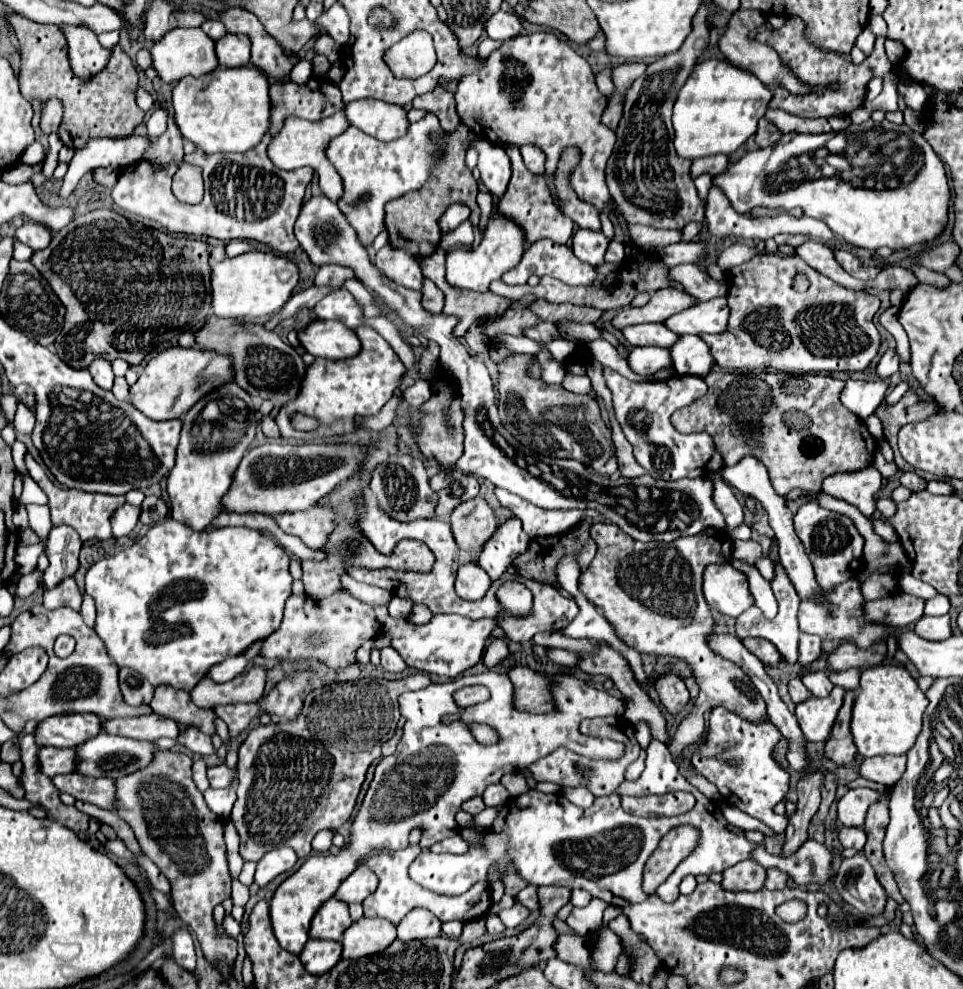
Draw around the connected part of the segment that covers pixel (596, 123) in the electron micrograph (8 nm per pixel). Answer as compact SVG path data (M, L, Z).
M552 32L520 34L506 40L488 58L482 58L482 68L478 72L466 74L462 76L462 80L458 80L456 102L462 122L472 132L476 130L476 134L482 136L484 140L490 140L500 146L506 144L538 146L546 154L546 164L544 164L546 176L552 176L556 172L560 152L566 146L578 146L582 150L582 160L580 166L574 170L574 174L570 174L570 182L582 200L594 204L598 210L608 206L610 194L604 182L604 170L606 170L606 160L616 142L616 132L612 132L600 122L600 116L606 108L606 96L598 92L590 64L582 56L578 56L564 40L560 40Z

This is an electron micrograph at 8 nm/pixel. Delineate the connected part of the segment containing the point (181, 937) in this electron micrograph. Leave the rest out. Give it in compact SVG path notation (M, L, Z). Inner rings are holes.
M174 930L172 934L172 958L178 966L186 970L194 970L196 966L196 952L194 952L194 942L188 930Z

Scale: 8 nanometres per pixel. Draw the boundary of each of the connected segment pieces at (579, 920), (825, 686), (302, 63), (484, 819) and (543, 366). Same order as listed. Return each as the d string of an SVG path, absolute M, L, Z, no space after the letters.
M592 898L592 902L584 908L574 908L572 914L566 918L566 924L576 932L576 934L590 934L602 924L602 912L608 904L604 900Z
M810 672L810 674L806 674L806 676L802 678L802 682L804 682L806 688L808 688L814 696L818 696L818 698L828 696L830 690L834 688L832 682L828 680L828 674L826 674L826 672Z
M300 60L290 73L290 80L297 84L306 84L312 77L312 64L307 60Z
M496 807L485 808L481 813L473 816L473 823L468 828L473 828L478 831L483 831L492 825L494 818L496 817Z
M540 350L538 354L536 354L536 360L538 360L538 364L540 364L540 370L542 370L542 380L544 382L562 382L562 378L564 378L564 366L558 362L558 360L554 360L554 356L548 352L548 350Z

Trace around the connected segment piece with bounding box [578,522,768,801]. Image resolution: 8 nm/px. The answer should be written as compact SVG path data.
M608 522L592 524L592 540L596 542L598 552L586 572L580 574L580 592L604 614L626 646L640 654L664 654L686 660L698 678L700 694L694 702L694 710L678 724L668 748L682 776L707 798L716 801L719 799L716 786L696 770L684 768L681 762L684 747L698 742L704 734L702 714L722 704L754 724L768 720L766 702L750 684L750 678L742 668L710 652L706 644L706 636L712 634L714 622L702 594L702 570L706 564L732 558L728 556L732 554L732 540L726 530L706 528L700 534L678 538L660 548L648 548L648 544L630 538L616 524Z

